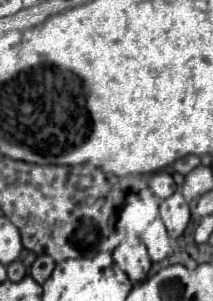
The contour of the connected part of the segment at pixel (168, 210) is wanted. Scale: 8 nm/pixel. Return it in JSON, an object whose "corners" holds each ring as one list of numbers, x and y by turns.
{"corners":[[179,191,161,203,161,219,167,227,169,237,177,239,185,231,185,227,191,219,191,213,189,213,189,207]]}

